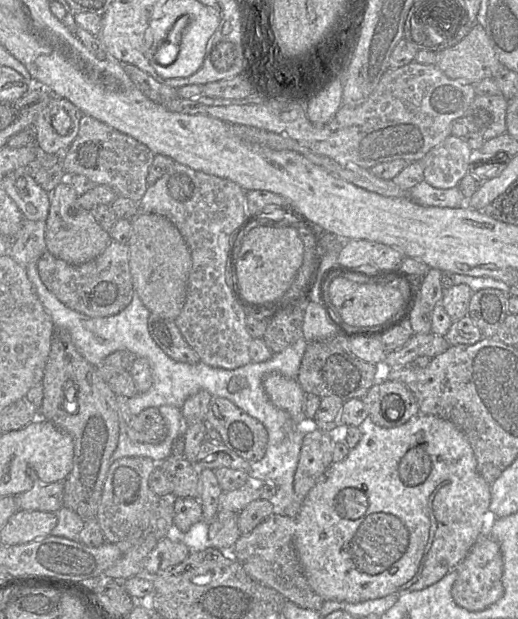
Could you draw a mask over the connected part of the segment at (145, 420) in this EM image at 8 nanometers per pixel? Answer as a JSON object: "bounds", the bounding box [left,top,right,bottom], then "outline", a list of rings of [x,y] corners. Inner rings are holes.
{"bounds":[128,407,167,444],"outline":[[[149,407],[131,416],[128,437],[135,442],[158,444],[167,436],[167,425],[156,407]]]}

